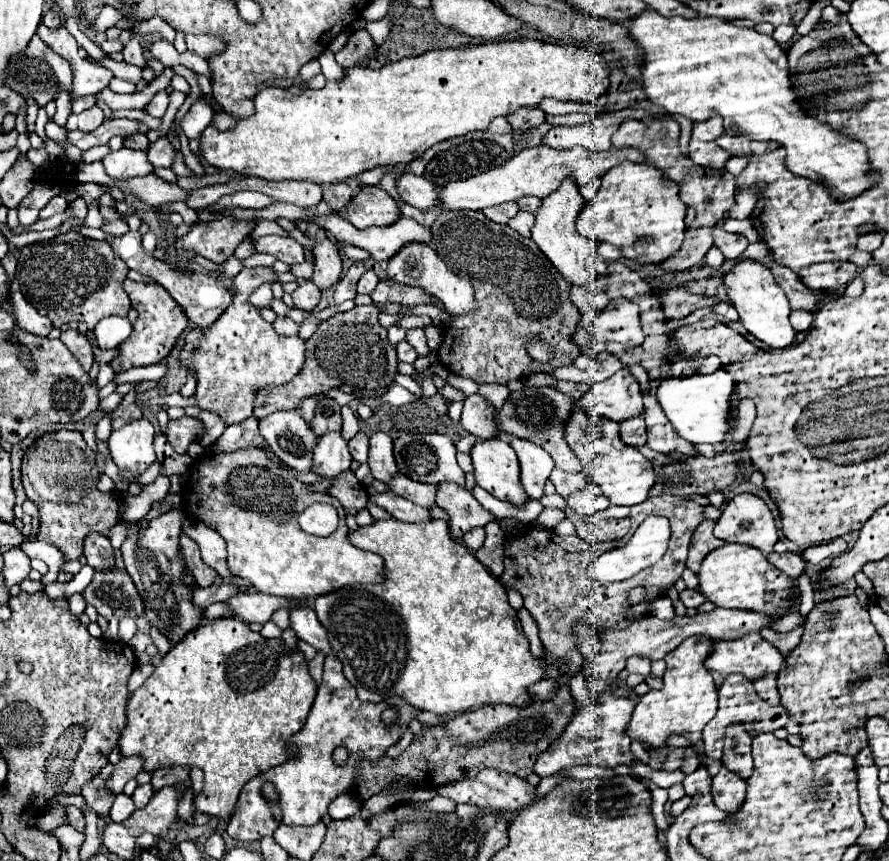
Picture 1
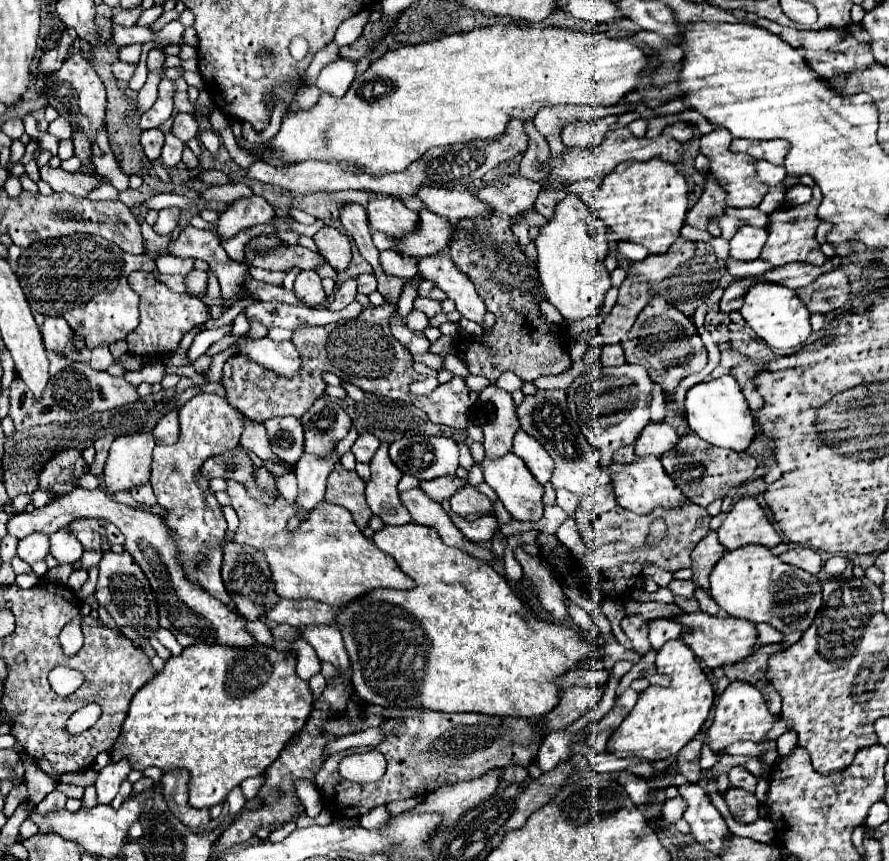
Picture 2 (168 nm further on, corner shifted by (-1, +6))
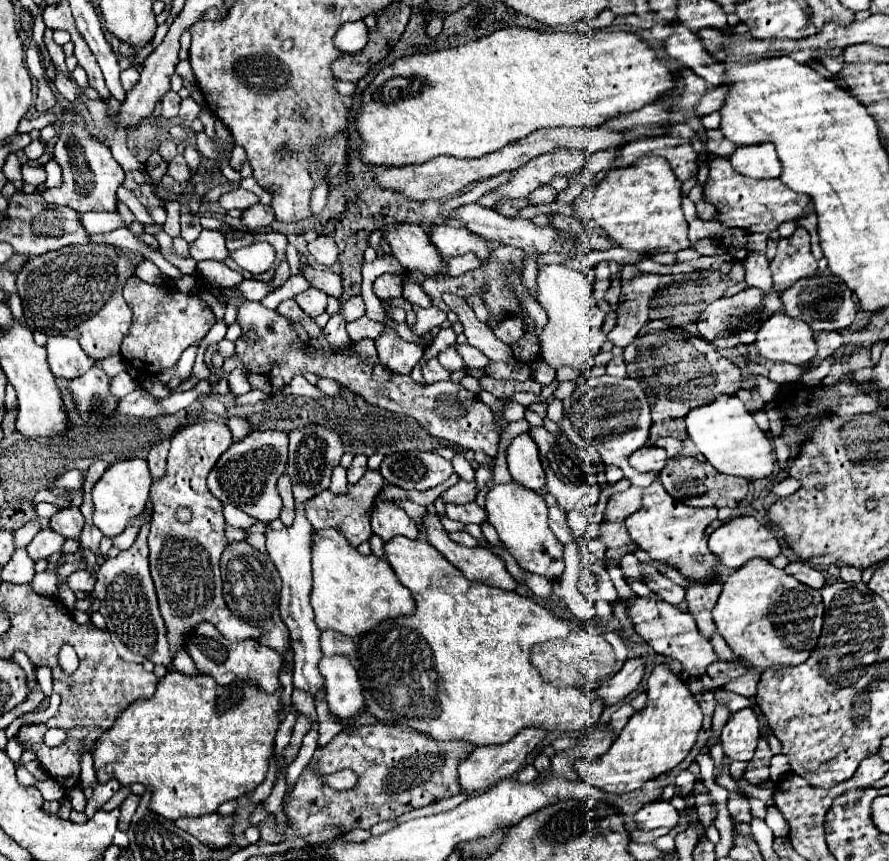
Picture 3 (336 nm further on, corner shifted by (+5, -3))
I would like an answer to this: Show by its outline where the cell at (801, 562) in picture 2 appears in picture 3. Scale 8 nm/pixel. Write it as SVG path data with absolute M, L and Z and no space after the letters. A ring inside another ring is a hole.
M804 561L788 563L788 565L784 567L784 571L786 571L788 575L792 575L794 579L798 579L800 583L812 587L812 589L822 589L822 585L824 585L824 575L822 575L822 571L816 569L816 567L812 567L812 565L808 565L808 563L804 563Z

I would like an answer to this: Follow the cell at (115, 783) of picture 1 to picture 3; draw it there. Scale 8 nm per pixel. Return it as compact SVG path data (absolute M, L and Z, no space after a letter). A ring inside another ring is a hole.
M110 779L108 783L98 783L98 785L94 787L92 799L88 801L88 805L86 805L86 809L84 809L86 817L92 817L92 813L96 813L118 789L120 789L120 783L118 783L116 779Z

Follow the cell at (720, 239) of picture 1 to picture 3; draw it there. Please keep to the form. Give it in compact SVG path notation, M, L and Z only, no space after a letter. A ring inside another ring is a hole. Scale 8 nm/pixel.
M748 251L746 259L742 261L746 269L746 283L758 289L772 287L772 275L768 273L768 259L760 251Z

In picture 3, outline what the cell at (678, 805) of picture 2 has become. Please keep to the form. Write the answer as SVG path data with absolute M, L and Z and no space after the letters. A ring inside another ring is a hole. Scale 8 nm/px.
M652 801L634 815L634 823L642 831L650 831L656 827L674 829L678 827L678 821L680 821L680 811L676 811L668 801Z

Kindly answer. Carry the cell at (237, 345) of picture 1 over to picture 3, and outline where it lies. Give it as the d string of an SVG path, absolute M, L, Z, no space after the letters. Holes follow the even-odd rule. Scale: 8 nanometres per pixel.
M198 421L178 427L172 433L172 447L166 461L164 477L152 481L150 501L154 507L152 527L148 535L150 545L150 571L158 593L160 613L166 623L170 649L182 649L180 637L198 625L200 621L212 621L220 633L230 641L258 639L260 629L240 621L230 613L222 597L220 579L220 555L224 551L224 517L222 503L212 495L206 485L206 477L218 457L232 445L230 429L218 421ZM178 509L190 509L192 519L188 523L178 521Z

